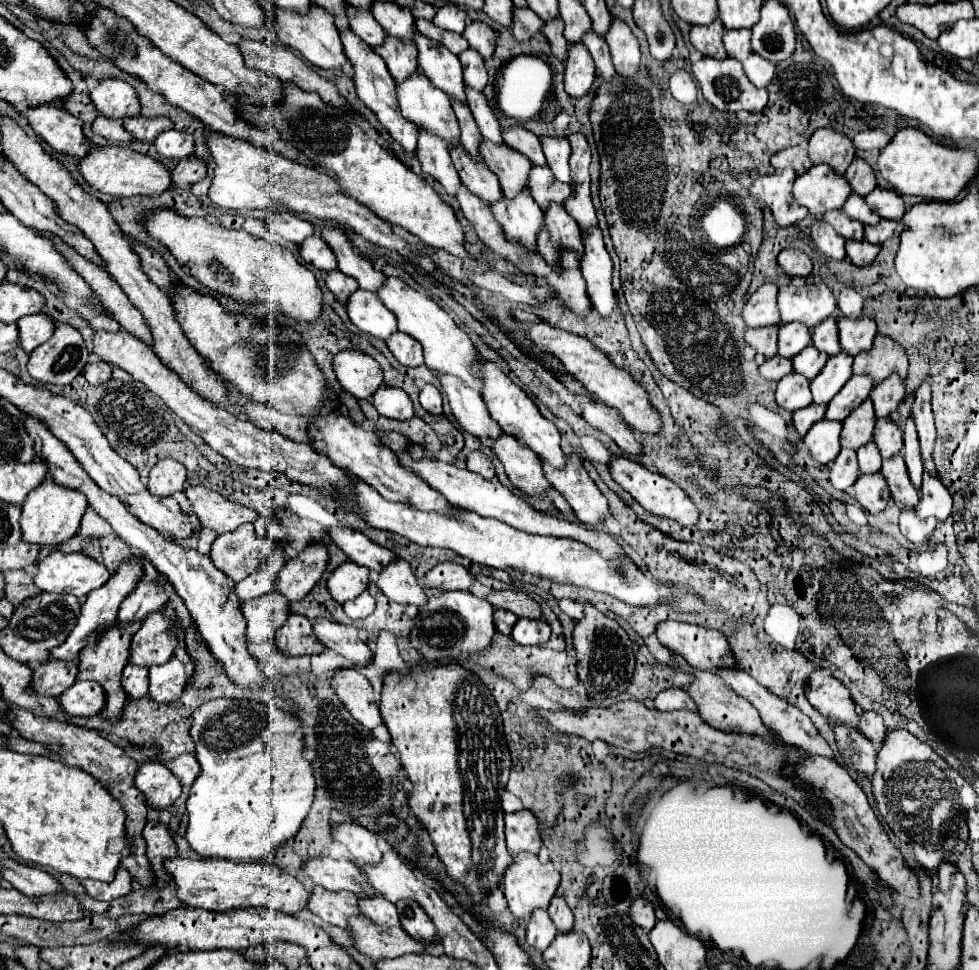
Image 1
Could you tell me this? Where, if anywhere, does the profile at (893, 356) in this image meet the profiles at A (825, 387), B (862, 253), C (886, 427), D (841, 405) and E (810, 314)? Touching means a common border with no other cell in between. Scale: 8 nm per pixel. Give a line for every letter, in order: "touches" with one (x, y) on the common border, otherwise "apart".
A: touches (852, 365)
B: apart
C: apart
D: touches (867, 374)
E: apart

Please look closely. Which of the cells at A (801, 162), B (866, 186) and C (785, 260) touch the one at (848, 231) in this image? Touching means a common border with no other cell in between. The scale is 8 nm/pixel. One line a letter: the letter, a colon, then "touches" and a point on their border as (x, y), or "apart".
A: apart
B: apart
C: apart

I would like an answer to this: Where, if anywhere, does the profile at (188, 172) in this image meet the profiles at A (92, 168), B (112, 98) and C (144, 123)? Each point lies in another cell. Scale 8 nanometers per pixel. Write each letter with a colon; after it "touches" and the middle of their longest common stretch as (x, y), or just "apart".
A: touches (171, 179)
B: apart
C: apart

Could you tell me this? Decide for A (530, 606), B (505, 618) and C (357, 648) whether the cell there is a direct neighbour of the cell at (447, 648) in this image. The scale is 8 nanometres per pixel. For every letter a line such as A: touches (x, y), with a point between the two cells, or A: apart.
A: touches (490, 603)
B: touches (493, 621)
C: apart

